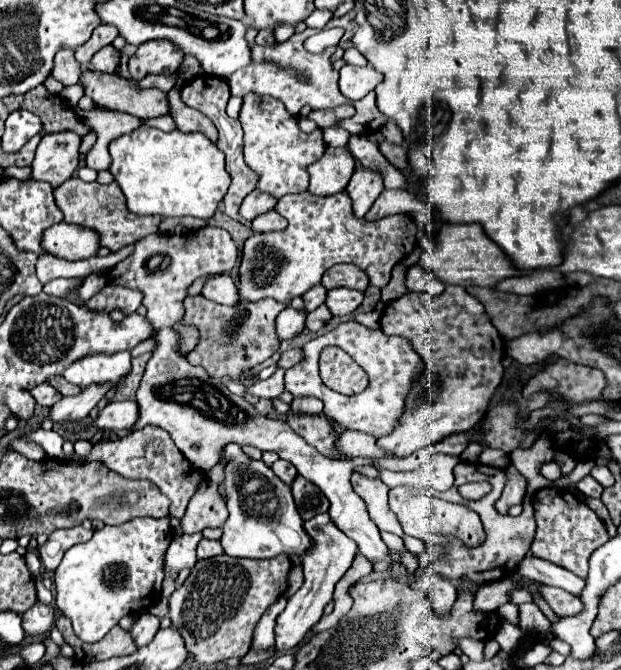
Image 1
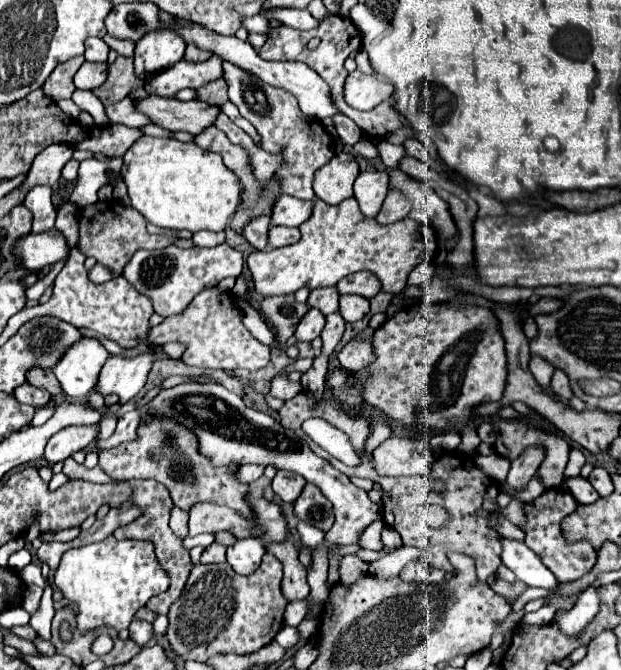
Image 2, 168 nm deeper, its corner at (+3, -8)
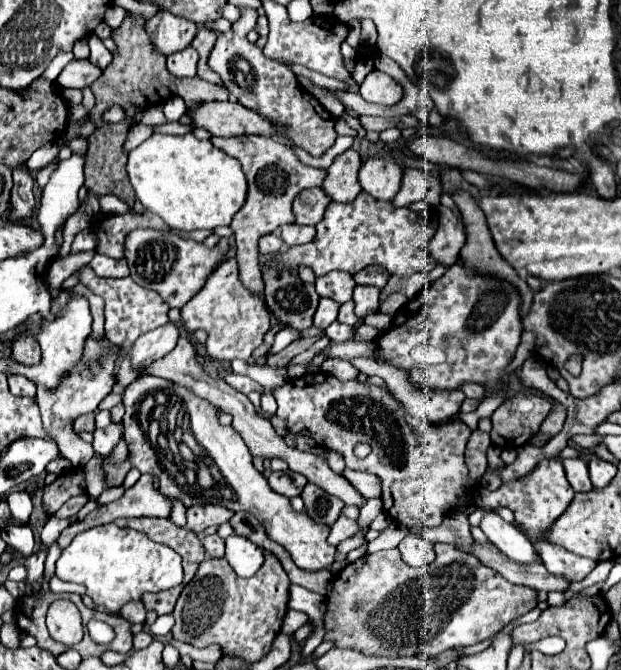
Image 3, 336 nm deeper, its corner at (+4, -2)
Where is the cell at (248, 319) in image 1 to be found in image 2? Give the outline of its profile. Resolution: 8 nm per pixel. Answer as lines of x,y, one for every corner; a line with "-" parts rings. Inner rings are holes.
289,294
261,300
259,310
269,318
271,326
275,328
275,346
283,346
293,336
297,322
309,310
309,306
295,302
293,294

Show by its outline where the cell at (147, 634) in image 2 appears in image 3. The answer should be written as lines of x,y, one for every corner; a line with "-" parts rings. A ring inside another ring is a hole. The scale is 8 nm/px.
126,602
126,606
122,606
120,616
126,618
130,624
144,624
146,620
146,610
142,602

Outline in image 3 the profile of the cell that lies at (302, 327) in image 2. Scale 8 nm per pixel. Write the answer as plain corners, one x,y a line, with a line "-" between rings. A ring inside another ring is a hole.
322,298
320,306
314,314
314,326
320,328
320,330
326,330
336,320
338,310
340,310
338,302
332,302
332,298

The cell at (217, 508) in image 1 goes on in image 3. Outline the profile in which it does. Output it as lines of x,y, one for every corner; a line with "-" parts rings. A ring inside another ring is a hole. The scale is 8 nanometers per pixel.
200,504
200,506
192,506
186,512
188,518
188,528
196,534
204,532
208,526
214,524
224,524
232,518
232,510
224,508
224,506
214,506
214,504

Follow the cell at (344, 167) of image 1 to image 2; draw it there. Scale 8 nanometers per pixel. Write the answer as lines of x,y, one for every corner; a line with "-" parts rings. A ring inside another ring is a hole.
337,152
319,172
315,172
313,192
327,204
339,204
353,196
353,182
359,176
359,164
347,152

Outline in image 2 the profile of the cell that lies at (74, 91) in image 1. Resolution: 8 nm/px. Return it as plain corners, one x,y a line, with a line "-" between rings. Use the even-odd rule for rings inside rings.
75,90
71,100
85,112
89,112
95,118
97,126
107,124
107,116
105,116
105,108
101,104
101,100
91,92
91,90

